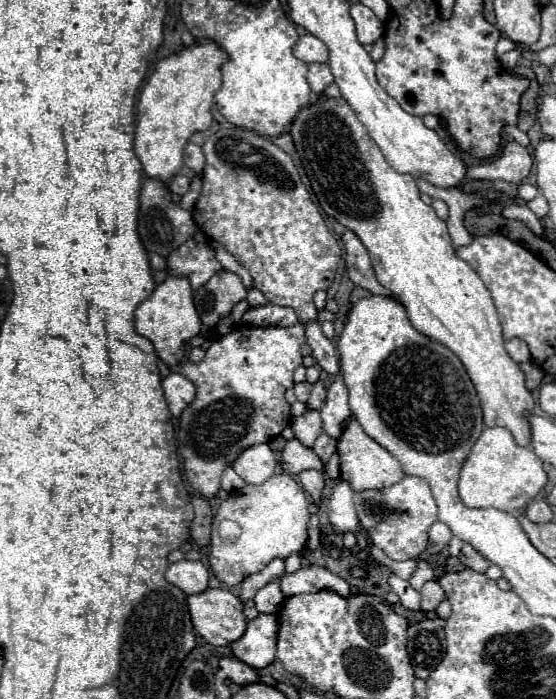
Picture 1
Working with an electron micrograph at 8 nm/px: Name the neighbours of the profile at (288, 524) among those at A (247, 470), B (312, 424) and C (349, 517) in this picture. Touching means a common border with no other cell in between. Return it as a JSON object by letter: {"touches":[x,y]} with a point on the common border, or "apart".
{"A":{"touches":[264,481]},"B":"apart","C":"apart"}

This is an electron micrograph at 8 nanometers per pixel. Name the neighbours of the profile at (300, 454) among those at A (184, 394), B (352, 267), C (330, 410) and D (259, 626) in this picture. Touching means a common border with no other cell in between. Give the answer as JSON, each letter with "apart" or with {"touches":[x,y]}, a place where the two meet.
{"A":"apart","B":"apart","C":"apart","D":"apart"}

